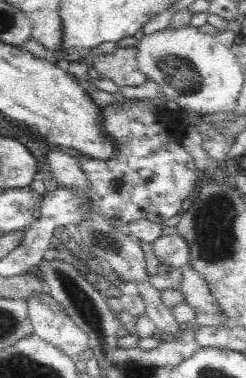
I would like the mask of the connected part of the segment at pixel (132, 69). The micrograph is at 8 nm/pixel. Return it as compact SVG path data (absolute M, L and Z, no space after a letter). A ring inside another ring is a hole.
M118 46L112 53L93 56L90 66L98 71L101 78L111 79L118 86L138 87L148 79L146 74L138 69L136 52L135 46Z

